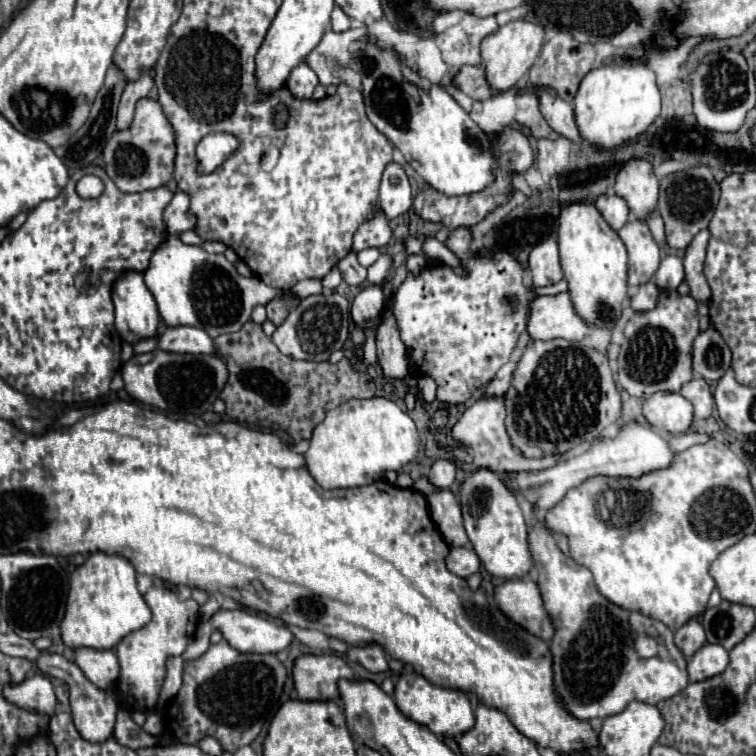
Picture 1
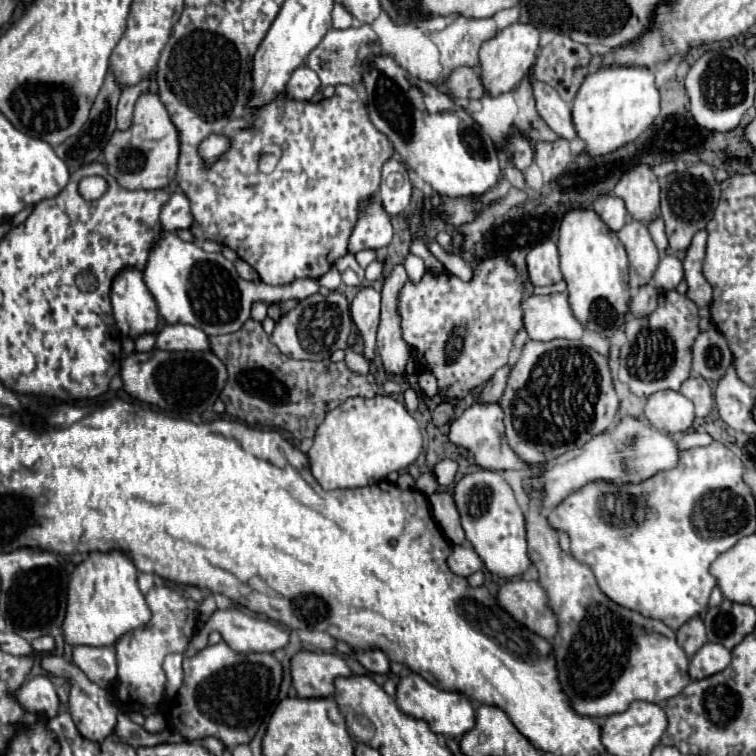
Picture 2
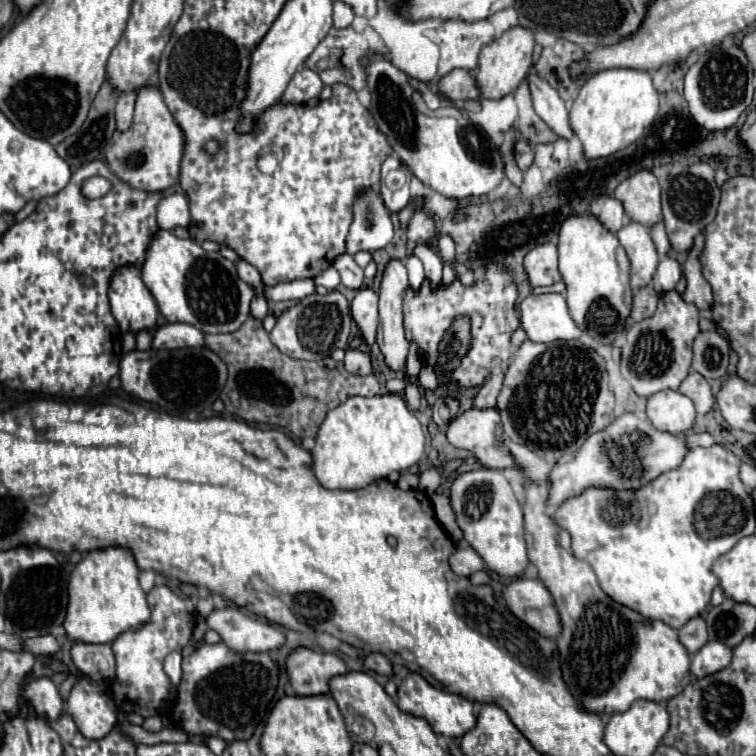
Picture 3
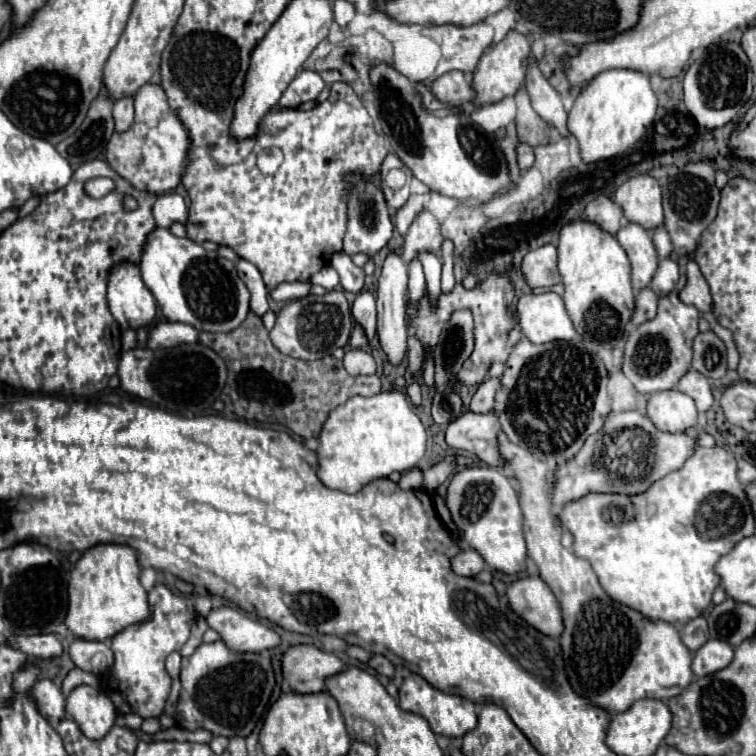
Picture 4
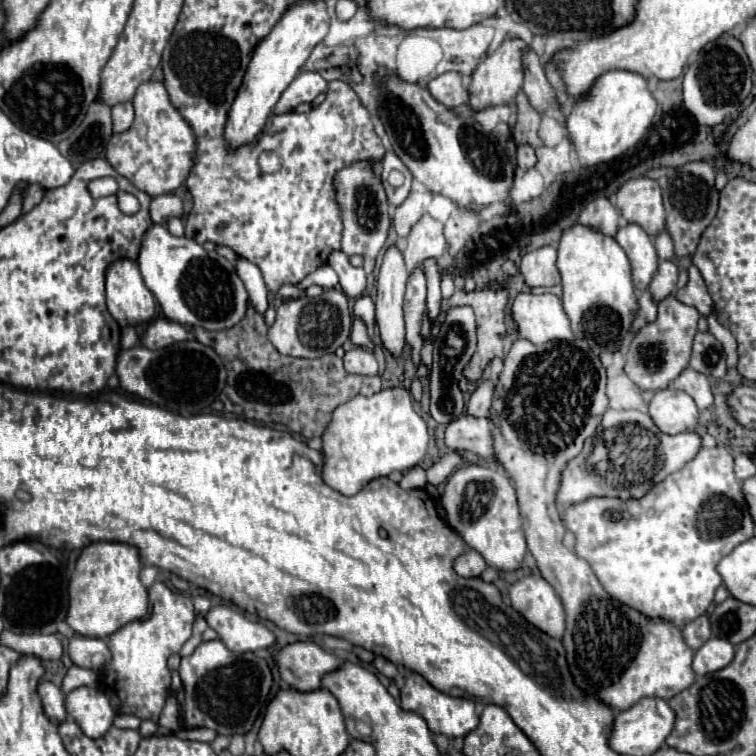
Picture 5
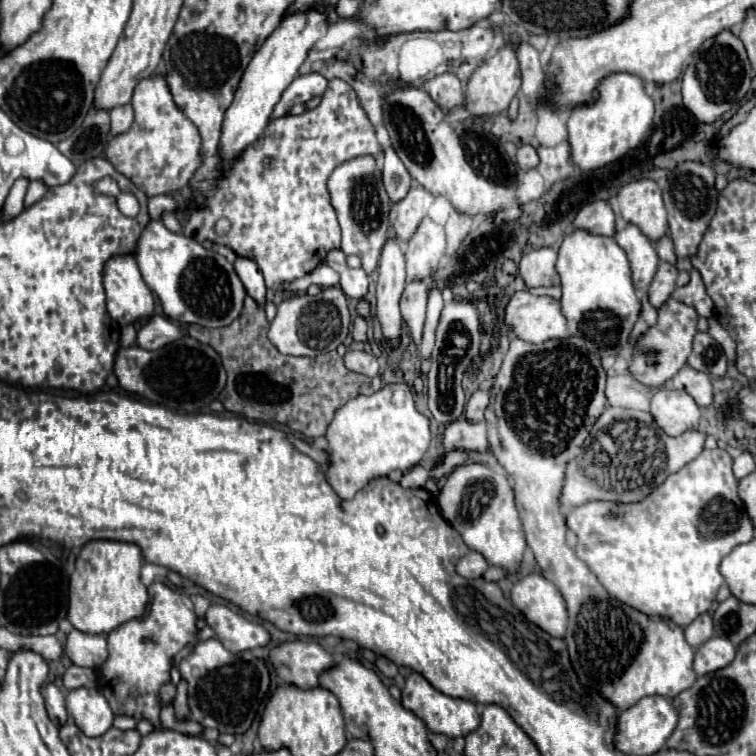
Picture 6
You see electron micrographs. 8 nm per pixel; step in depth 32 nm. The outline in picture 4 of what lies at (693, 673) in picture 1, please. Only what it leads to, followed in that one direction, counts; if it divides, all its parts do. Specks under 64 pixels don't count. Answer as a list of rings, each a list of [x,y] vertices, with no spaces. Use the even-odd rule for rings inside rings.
[[[708,640],[692,658],[692,672],[696,678],[708,676],[712,672],[718,672],[726,668],[732,662],[734,650],[730,644],[724,644],[722,640]]]

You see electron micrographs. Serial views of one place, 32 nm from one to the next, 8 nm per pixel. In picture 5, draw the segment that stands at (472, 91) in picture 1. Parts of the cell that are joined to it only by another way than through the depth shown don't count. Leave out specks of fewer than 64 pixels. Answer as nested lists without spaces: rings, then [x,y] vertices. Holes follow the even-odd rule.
[[[446,72],[428,82],[428,90],[432,96],[448,108],[458,108],[470,100],[470,92],[458,72]]]

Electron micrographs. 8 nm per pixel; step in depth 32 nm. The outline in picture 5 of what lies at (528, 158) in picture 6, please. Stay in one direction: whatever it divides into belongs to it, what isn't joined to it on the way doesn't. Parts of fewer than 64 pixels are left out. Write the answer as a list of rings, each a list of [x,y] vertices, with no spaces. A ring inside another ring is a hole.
[[[528,144],[518,146],[518,166],[520,168],[532,168],[536,164],[536,154],[534,148]]]

